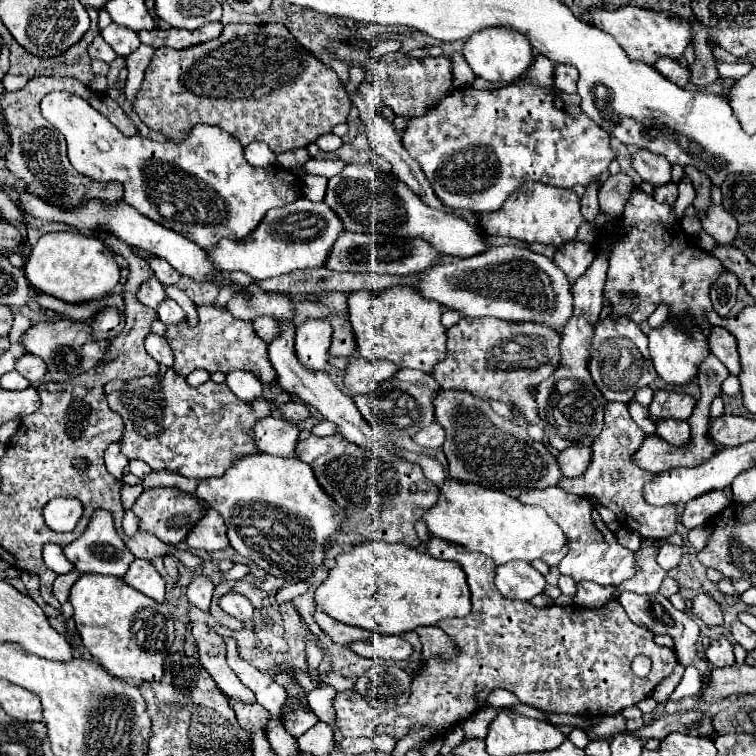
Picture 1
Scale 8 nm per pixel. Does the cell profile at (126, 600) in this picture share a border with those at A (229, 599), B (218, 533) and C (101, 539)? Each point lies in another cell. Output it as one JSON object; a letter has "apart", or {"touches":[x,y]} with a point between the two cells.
{"A":"apart","B":"apart","C":{"touches":[101,573]}}

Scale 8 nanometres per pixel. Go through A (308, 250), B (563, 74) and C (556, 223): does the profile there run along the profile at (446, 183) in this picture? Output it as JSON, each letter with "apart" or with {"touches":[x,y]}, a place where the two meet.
{"A":"apart","B":{"touches":[554,78]},"C":{"touches":[522,189]}}

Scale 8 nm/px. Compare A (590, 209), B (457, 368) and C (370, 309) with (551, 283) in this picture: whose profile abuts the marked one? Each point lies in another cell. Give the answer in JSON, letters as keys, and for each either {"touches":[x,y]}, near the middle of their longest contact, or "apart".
{"A":"apart","B":{"touches":[492,317]},"C":{"touches":[428,298]}}

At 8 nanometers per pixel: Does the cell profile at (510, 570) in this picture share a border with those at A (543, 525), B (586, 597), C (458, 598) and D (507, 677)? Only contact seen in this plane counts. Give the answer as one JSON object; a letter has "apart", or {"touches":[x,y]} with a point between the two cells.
{"A":{"touches":[514,560]},"B":"apart","C":"apart","D":{"touches":[501,593]}}

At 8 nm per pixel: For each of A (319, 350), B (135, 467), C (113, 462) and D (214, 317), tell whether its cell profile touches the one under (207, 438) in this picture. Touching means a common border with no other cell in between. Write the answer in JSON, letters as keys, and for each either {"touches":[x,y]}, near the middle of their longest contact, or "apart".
{"A":"apart","B":{"touches":[142,461]},"C":{"touches":[121,451]},"D":{"touches":[177,372]}}

